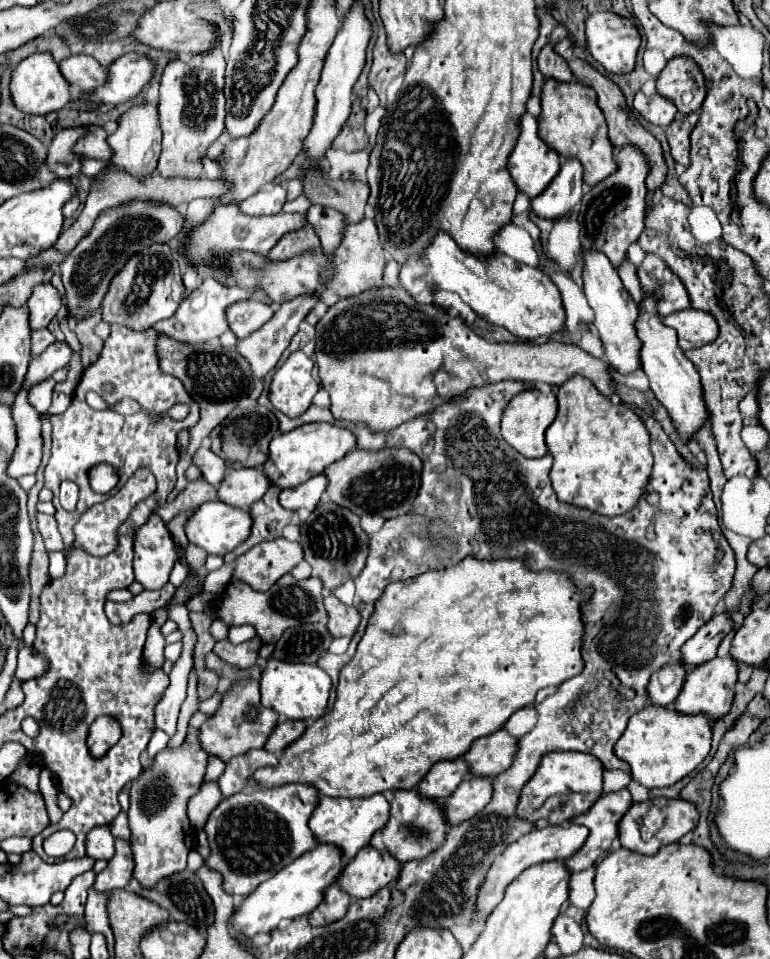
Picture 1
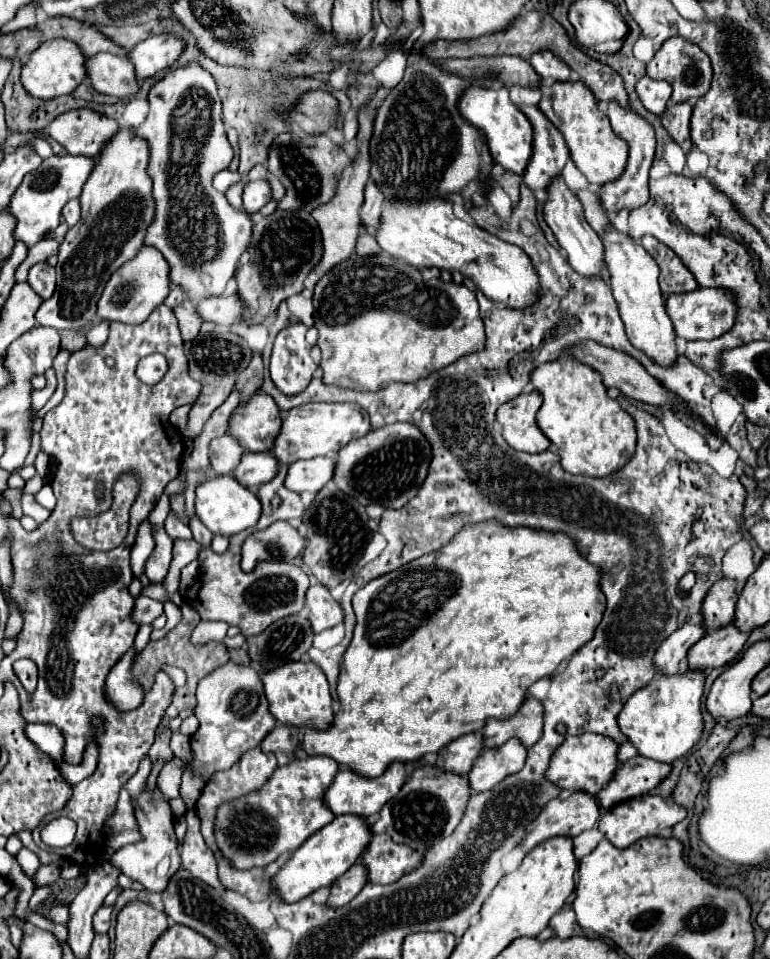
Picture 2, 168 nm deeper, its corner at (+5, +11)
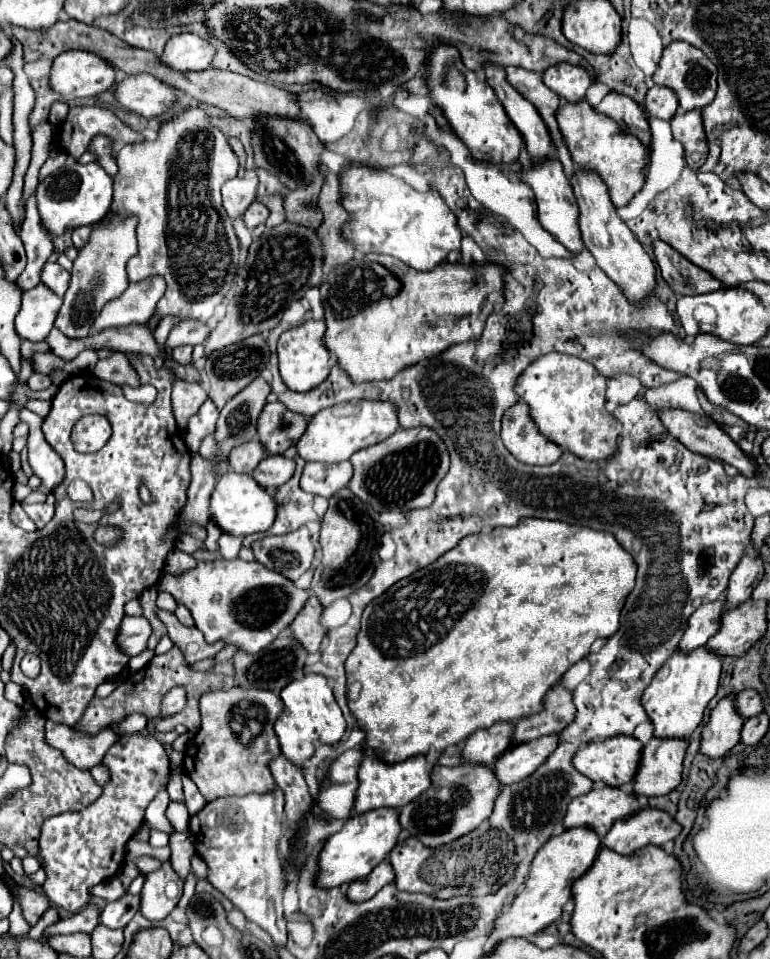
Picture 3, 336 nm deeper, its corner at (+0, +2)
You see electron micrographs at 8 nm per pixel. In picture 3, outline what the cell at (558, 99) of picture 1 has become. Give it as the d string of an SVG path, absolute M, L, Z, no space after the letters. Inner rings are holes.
M586 100L576 104L564 104L556 112L558 128L566 140L566 146L578 166L594 166L602 174L614 206L626 206L646 182L646 166L650 166L650 146L642 146L636 136L620 130L620 126L602 114L598 114Z

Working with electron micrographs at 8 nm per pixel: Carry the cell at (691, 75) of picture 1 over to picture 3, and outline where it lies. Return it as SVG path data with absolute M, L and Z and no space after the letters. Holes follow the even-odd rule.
M672 42L664 48L662 58L658 62L658 68L654 72L654 82L666 88L672 88L680 100L680 106L684 110L696 110L696 108L704 108L708 106L714 96L716 96L716 66L708 60L708 56L686 44L686 42Z

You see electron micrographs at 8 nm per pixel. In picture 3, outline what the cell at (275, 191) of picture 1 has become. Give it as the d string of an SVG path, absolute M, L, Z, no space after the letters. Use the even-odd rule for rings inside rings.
M252 202L250 208L242 214L242 220L244 220L246 228L256 228L258 224L264 224L264 222L266 222L268 214L270 214L270 212L268 212L268 208L266 208L264 204Z

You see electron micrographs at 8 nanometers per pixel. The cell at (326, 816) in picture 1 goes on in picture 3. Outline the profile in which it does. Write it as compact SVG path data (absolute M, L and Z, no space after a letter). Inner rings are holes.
M368 754L362 764L360 764L360 786L358 786L358 794L356 794L356 810L358 812L366 812L366 810L376 810L376 808L384 808L384 806L394 806L394 808L402 808L404 804L412 802L416 796L420 796L424 790L430 788L430 774L432 774L434 762L428 760L424 754L412 756L404 762L382 762L382 758L378 754Z

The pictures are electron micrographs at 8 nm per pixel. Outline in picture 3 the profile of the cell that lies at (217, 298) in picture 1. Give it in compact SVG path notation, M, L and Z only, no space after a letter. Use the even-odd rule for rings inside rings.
M180 346L178 350L172 350L172 360L178 364L188 364L192 358L192 346Z

